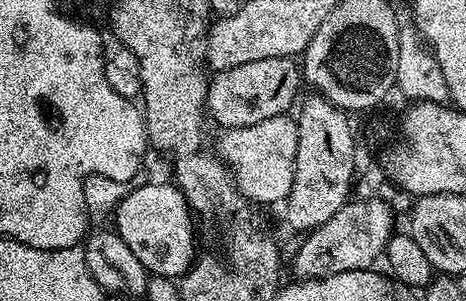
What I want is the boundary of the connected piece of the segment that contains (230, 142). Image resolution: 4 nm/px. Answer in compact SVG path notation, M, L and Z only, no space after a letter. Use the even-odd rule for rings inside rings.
M285 114L267 118L257 125L246 126L245 128L229 128L223 133L220 140L218 155L227 164L232 172L232 179L235 180L237 188L257 206L264 204L276 204L287 201L290 194L290 186L294 186L294 162L298 154L298 130L295 119Z

